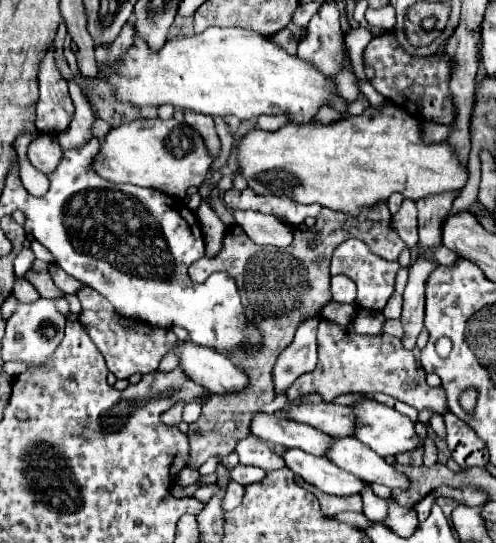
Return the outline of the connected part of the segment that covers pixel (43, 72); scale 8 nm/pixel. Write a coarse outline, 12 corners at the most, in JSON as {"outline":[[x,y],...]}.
{"outline":[[51,44],[39,64],[35,126],[65,132],[73,118],[67,82]]}

